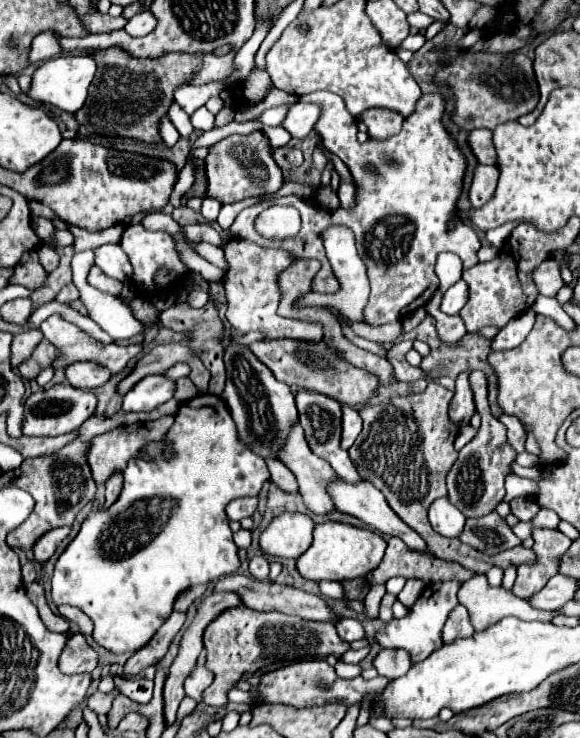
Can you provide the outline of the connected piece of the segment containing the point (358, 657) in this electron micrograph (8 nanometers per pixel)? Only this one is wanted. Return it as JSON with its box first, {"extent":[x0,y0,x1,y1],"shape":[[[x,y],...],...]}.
{"extent":[341,646,371,664],"shape":[[[365,646],[361,650],[347,650],[347,654],[341,658],[343,662],[351,662],[351,664],[359,664],[367,654],[371,652],[371,646]]]}

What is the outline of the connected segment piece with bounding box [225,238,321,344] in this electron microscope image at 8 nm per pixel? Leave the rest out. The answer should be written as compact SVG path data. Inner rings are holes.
M237 238L237 240L229 240L229 246L225 246L225 258L229 262L227 282L225 282L227 320L235 330L239 330L241 334L261 332L265 336L263 340L267 342L277 338L291 338L291 340L303 340L315 344L317 340L321 340L321 326L281 318L277 314L277 306L279 306L277 274L291 264L289 254L285 250L259 248L253 242Z

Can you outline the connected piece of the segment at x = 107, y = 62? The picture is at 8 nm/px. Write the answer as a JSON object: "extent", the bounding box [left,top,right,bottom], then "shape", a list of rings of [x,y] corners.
{"extent":[75,48,203,144],"shape":[[[121,48],[93,50],[97,74],[89,88],[87,102],[75,112],[75,118],[87,134],[101,134],[107,138],[135,138],[149,144],[163,144],[159,134],[161,120],[167,118],[173,104],[175,88],[189,84],[203,66],[203,56],[185,52],[167,52],[161,58],[137,58]]]}

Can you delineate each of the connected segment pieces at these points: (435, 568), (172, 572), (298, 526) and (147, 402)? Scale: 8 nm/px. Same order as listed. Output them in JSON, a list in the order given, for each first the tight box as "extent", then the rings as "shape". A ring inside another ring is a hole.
[{"extent":[367,538,473,584],"shape":[[[391,538],[381,564],[367,576],[367,580],[371,584],[385,584],[393,576],[419,578],[427,584],[433,584],[433,582],[445,582],[445,580],[465,582],[473,576],[473,572],[435,556],[417,554],[409,550],[405,542],[401,542],[399,538]]]},{"extent":[51,394,269,654],"shape":[[[199,394],[195,398],[191,398],[189,402],[185,402],[177,416],[173,426],[169,428],[169,432],[165,434],[165,440],[161,442],[149,442],[143,446],[145,450],[141,450],[149,462],[145,462],[141,456],[139,458],[131,458],[131,462],[127,464],[123,476],[123,490],[119,500],[109,508],[109,510],[101,510],[101,512],[93,512],[89,514],[89,518],[83,522],[79,534],[75,536],[75,540],[67,546],[67,550],[59,556],[59,560],[55,562],[55,570],[53,570],[53,580],[51,580],[51,596],[55,604],[73,604],[79,606],[95,624],[95,642],[99,646],[103,646],[105,650],[113,652],[113,654],[125,654],[125,652],[137,652],[153,638],[153,634],[157,632],[157,628],[167,620],[167,616],[173,610],[173,602],[175,598],[189,586],[193,584],[213,584],[217,578],[227,576],[231,572],[235,572],[239,568],[239,556],[237,556],[237,546],[233,542],[233,534],[229,530],[229,520],[225,516],[225,506],[235,500],[235,498],[245,498],[245,496],[257,496],[263,482],[269,480],[269,468],[267,462],[263,458],[257,458],[257,454],[251,454],[247,446],[243,446],[241,442],[237,442],[237,430],[233,426],[233,418],[225,406],[225,402],[215,396],[215,394]],[[165,452],[171,452],[171,458],[165,458]]]},{"extent":[259,512,313,558],"shape":[[[285,512],[271,520],[271,524],[261,532],[259,546],[261,552],[275,558],[297,558],[311,542],[313,520],[305,514]]]},{"extent":[123,376,175,412],"shape":[[[145,376],[139,380],[123,398],[125,412],[151,412],[159,404],[173,398],[175,382],[167,380],[165,376]]]}]

